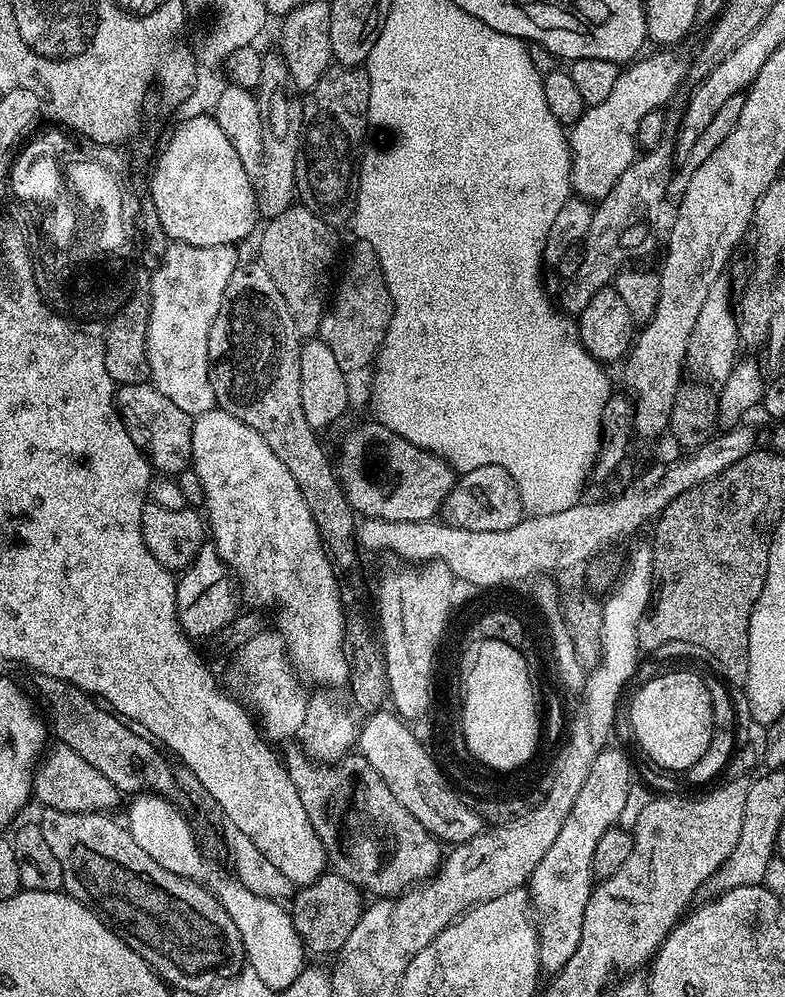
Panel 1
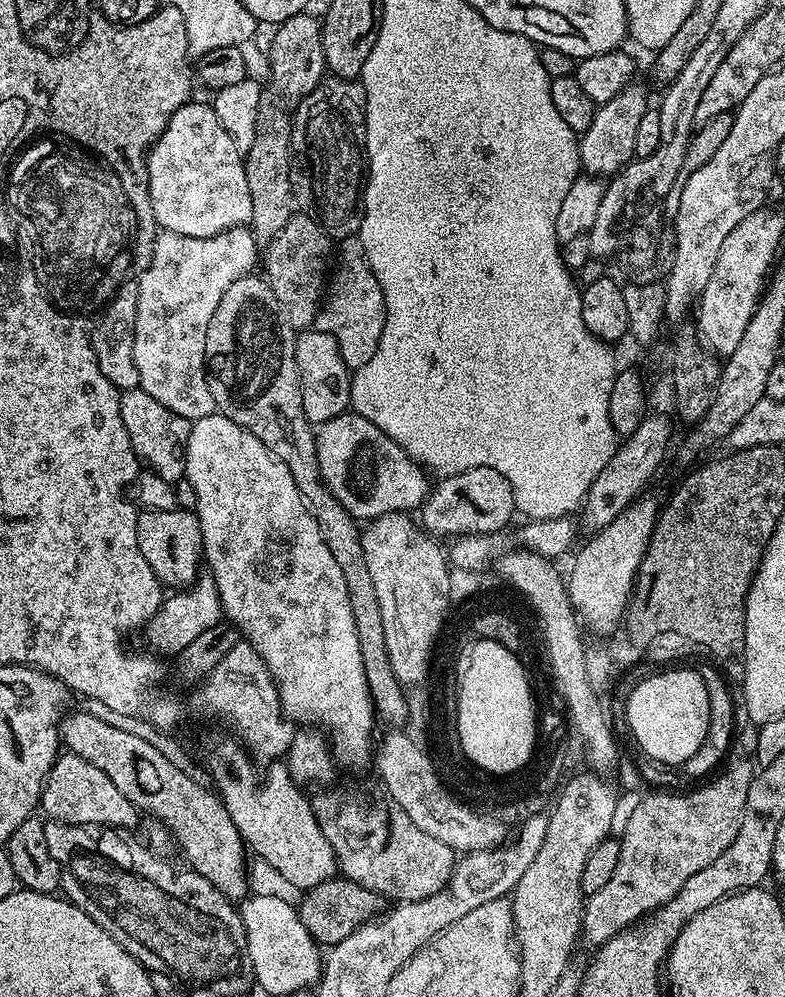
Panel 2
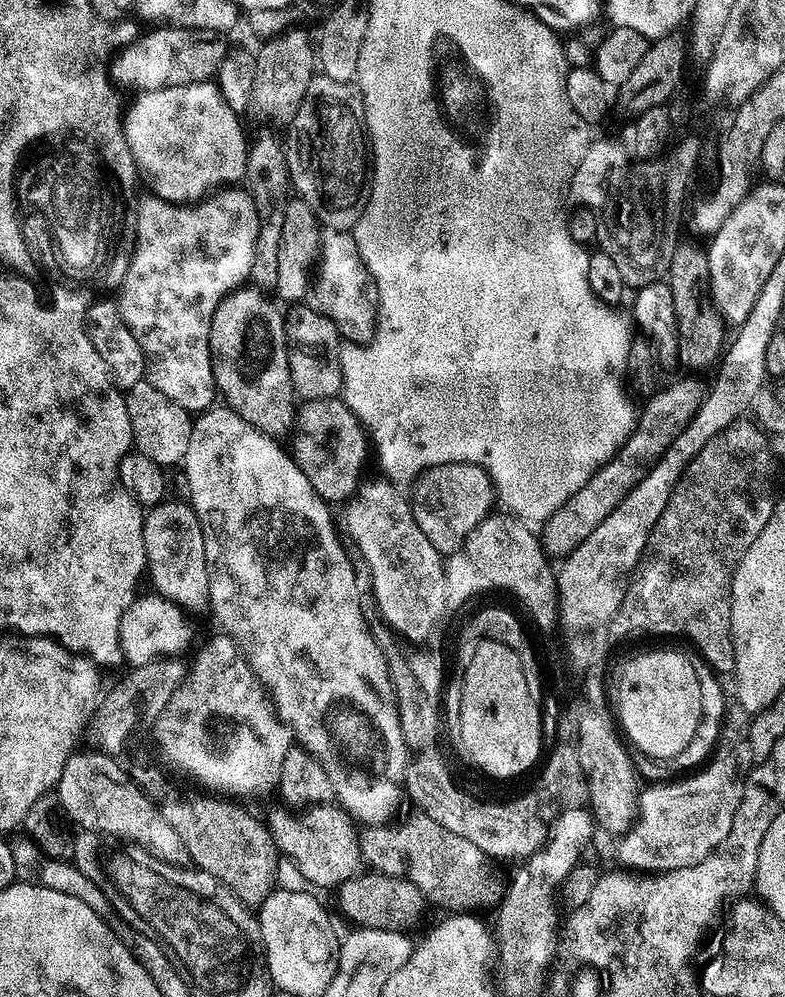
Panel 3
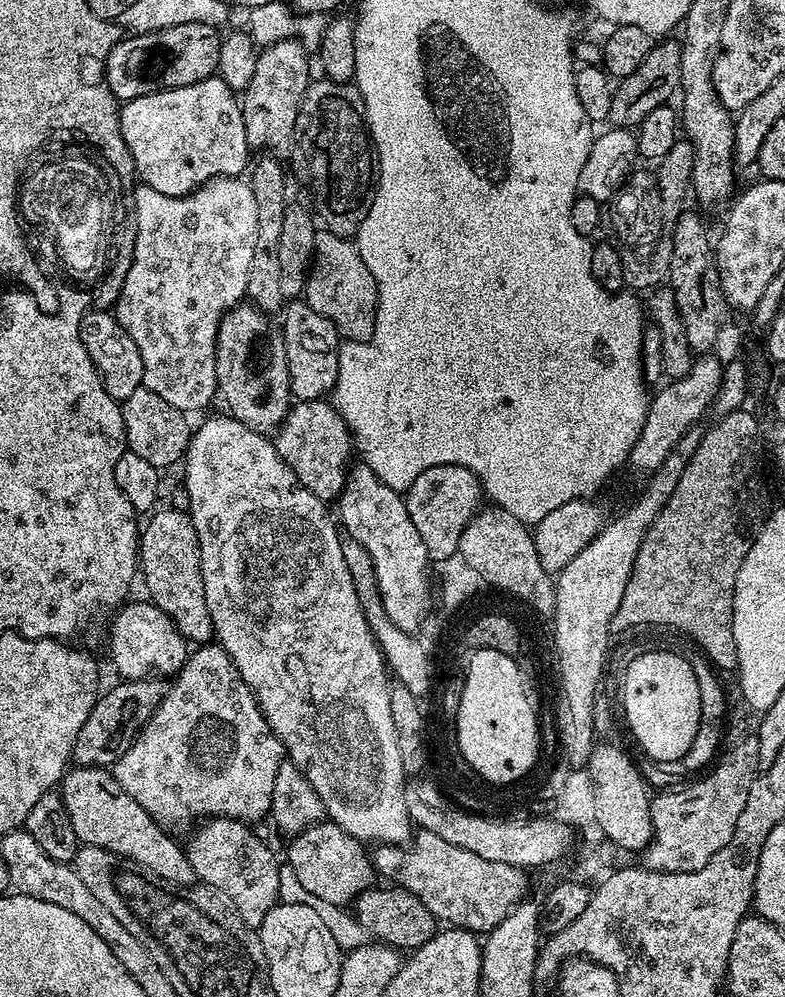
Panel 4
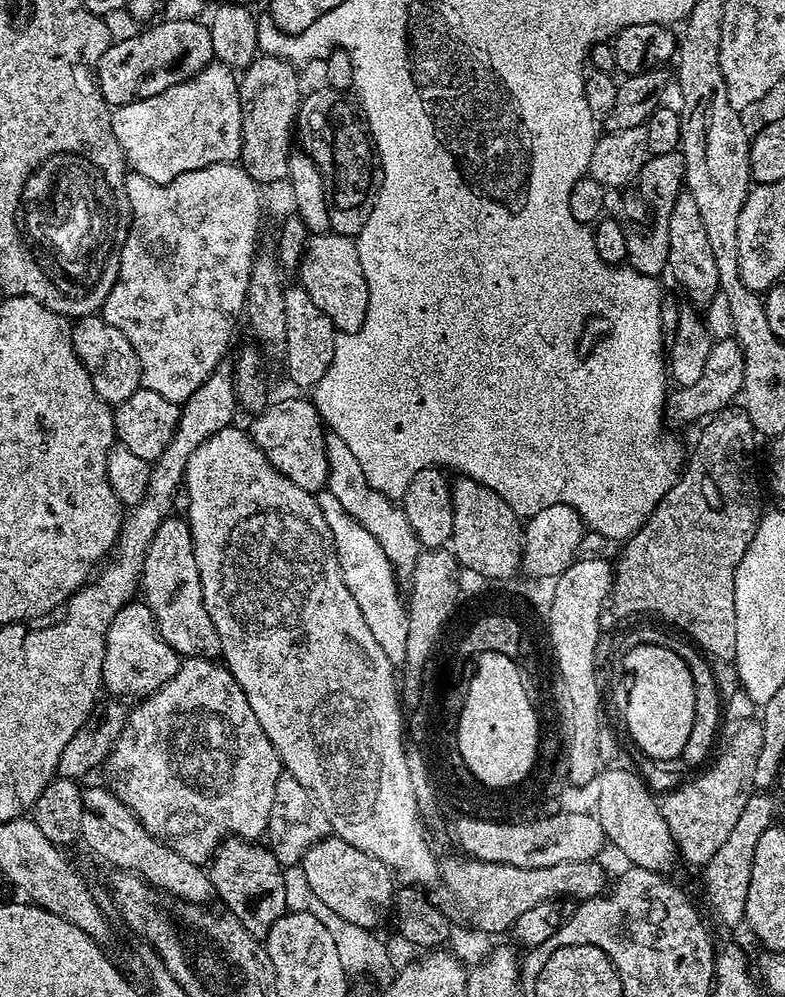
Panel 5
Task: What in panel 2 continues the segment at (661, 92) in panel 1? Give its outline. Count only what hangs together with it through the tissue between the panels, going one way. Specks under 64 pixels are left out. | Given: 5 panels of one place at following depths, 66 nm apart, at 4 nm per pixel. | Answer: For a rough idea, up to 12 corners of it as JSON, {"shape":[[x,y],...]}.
{"shape":[[632,82],[596,109],[581,133],[581,167],[620,171],[648,110]]}

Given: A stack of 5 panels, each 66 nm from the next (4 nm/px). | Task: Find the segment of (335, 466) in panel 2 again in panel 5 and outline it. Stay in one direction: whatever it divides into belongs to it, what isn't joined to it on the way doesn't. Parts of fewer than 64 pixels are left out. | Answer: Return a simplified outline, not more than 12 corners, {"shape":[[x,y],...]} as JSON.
{"shape":[[311,399],[269,403],[250,427],[270,466],[316,494],[326,425]]}

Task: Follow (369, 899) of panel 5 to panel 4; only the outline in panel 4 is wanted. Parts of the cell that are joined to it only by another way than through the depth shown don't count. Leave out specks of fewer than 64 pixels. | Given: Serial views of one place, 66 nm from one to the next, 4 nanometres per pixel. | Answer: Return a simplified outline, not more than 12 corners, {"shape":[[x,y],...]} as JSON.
{"shape":[[333,822],[299,833],[287,863],[312,896],[347,905],[373,883],[365,845]]}

